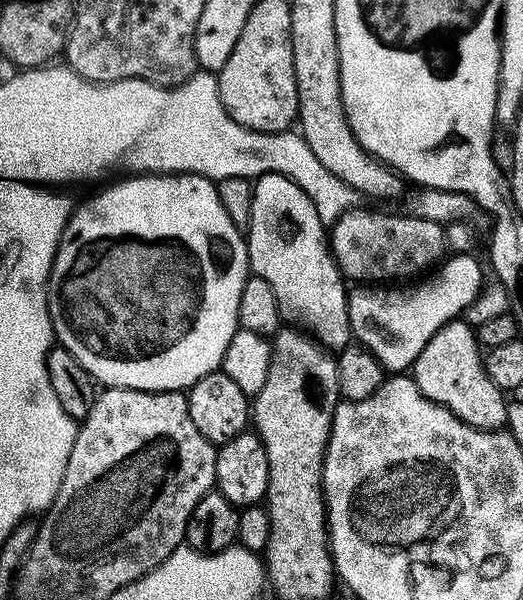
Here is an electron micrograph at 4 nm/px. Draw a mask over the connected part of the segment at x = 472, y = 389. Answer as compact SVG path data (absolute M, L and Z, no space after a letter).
M457 321L446 322L438 328L435 336L431 336L431 340L427 340L415 363L415 377L421 389L433 402L448 407L462 422L482 430L504 427L506 403L501 400L503 394L499 387L487 380L483 373L483 350L478 343L474 327Z

